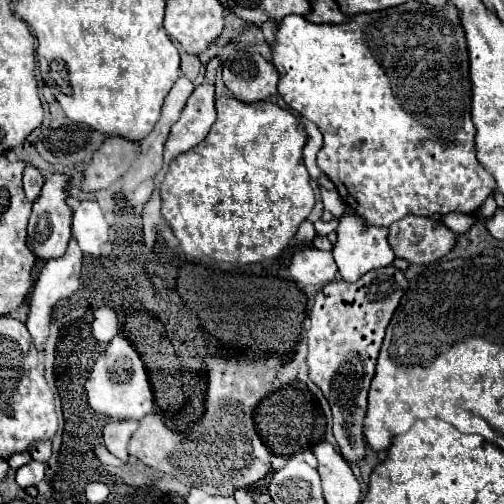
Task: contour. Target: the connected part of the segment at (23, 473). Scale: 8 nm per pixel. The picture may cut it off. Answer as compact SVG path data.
M32 460L30 464L22 466L22 468L16 472L16 482L18 482L18 486L22 486L22 488L38 486L38 484L44 480L44 472L46 472L44 464Z

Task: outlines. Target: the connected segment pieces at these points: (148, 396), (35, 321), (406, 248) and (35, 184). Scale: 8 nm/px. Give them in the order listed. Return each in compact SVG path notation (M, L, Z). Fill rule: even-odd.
M121 334L116 335L98 356L86 382L88 402L98 412L112 420L140 420L154 412L154 394L148 382L146 368L134 346Z
M70 238L70 244L68 244L68 250L64 256L60 258L54 258L50 262L44 264L38 280L36 280L36 286L34 286L34 292L32 292L32 300L30 300L30 314L28 314L28 330L36 342L36 348L42 352L44 348L44 342L46 342L46 336L48 336L48 324L50 324L50 314L52 314L52 306L62 300L62 298L68 298L72 296L78 286L80 286L80 266L82 266L82 252L76 244L74 238Z
M406 216L390 226L388 242L390 242L396 258L404 258L410 264L430 264L430 262L446 256L452 250L456 236L446 226L440 226L440 220L424 218L424 216Z
M26 166L22 182L24 182L24 192L26 192L28 200L34 202L34 200L38 198L38 194L40 194L42 184L44 184L44 176L40 174L38 168L34 168L34 166Z

